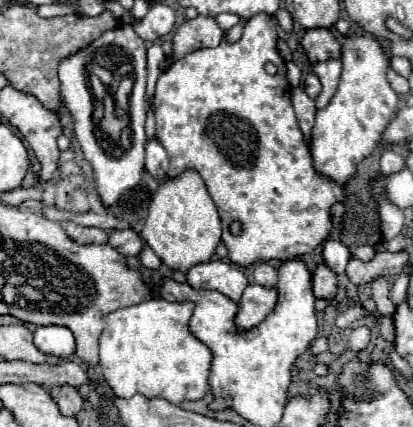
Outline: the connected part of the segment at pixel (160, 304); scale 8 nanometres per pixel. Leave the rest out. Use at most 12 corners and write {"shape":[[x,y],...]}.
{"shape":[[193,302],[105,316],[99,364],[115,396],[207,394],[213,354]]}

